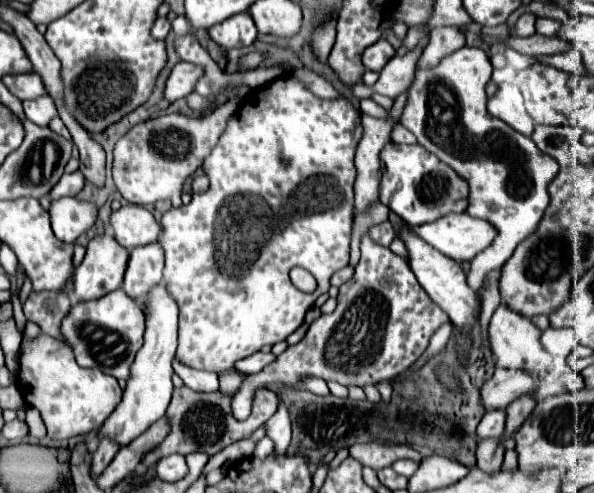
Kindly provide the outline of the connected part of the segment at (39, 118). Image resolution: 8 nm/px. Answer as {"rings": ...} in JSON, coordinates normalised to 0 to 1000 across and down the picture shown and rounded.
{"rings":[[[71,193],[67,201],[57,201],[57,205],[40,205],[37,213],[40,213],[44,237],[67,258],[81,254],[81,245],[98,233],[94,213],[91,213],[88,197],[81,197],[81,193]]]}

